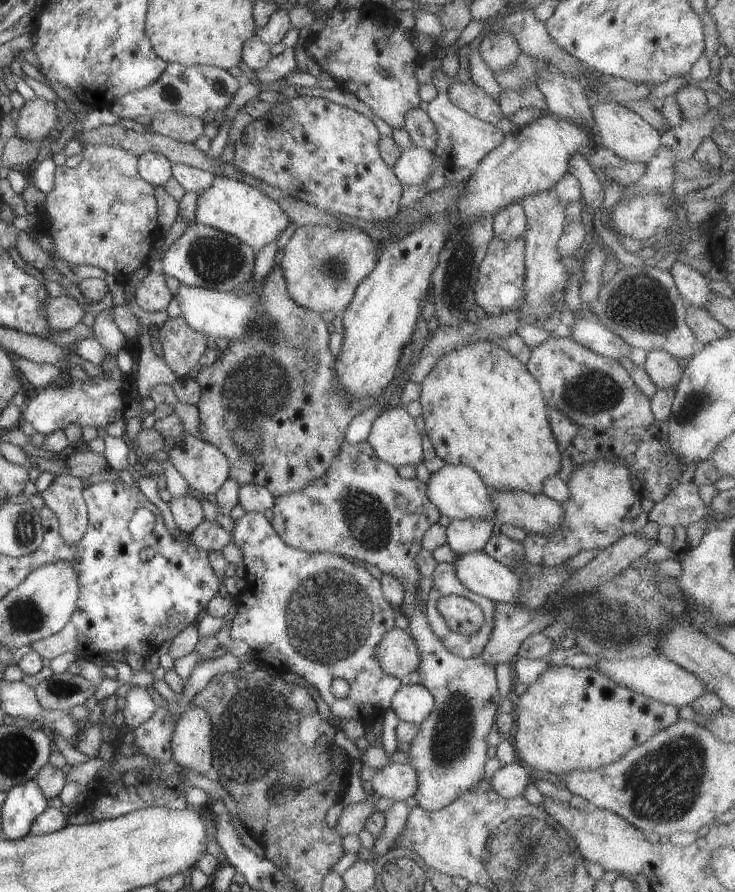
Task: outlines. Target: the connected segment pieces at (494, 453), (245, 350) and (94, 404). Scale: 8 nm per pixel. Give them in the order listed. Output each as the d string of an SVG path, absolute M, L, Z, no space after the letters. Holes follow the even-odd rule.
M477 341L461 345L449 351L445 356L441 356L435 364L432 364L431 370L429 370L427 376L423 377L420 386L420 394L416 399L421 405L421 412L419 412L419 414L422 416L424 430L428 439L431 441L431 446L434 448L435 454L444 464L463 465L473 469L481 477L486 487L491 487L495 490L523 491L531 493L532 495L541 493L540 490L543 481L549 475L558 471L561 449L556 443L553 434L551 434L548 423L547 407L544 403L540 386L529 372L527 372L526 366L522 362L519 362L517 358L513 358L503 346L499 347L491 341Z
M272 268L270 272L267 272L263 276L265 280L261 280L259 284L259 290L257 292L257 308L263 310L267 314L267 318L273 322L275 326L275 336L269 336L265 334L263 330L251 330L247 336L243 336L241 340L231 340L227 348L221 352L221 356L215 360L212 364L203 367L195 376L195 382L201 389L199 400L195 408L198 412L198 436L199 438L215 445L228 460L229 470L228 478L232 478L238 482L238 485L246 485L247 483L253 483L256 485L263 485L274 497L279 497L282 494L288 492L298 491L303 488L311 479L320 478L320 476L327 470L334 454L337 452L340 444L344 440L343 435L347 424L351 418L359 414L362 410L365 410L370 404L374 403L376 399L359 399L358 401L345 401L336 390L336 378L335 371L332 370L332 364L335 362L334 357L329 353L327 342L328 336L331 333L330 325L323 321L320 313L306 310L293 303L293 300L287 296L285 292L285 280L281 276L280 268ZM237 425L244 425L247 429L254 429L254 432L258 435L258 438L262 441L261 448L252 455L244 455L233 443L232 443L232 429Z
M106 354L98 365L102 376L89 377L85 382L74 378L66 379L63 387L47 385L33 398L21 399L20 422L29 422L36 432L41 432L43 435L48 435L57 429L64 430L69 424L78 424L81 428L93 426L97 429L114 422L115 414L122 414L124 407L133 399L124 388L121 370L115 357Z

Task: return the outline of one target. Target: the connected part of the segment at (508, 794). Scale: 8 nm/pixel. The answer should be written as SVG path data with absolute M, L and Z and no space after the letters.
M519 760L502 766L495 771L491 778L492 790L503 799L522 796L526 785L530 781L527 766Z

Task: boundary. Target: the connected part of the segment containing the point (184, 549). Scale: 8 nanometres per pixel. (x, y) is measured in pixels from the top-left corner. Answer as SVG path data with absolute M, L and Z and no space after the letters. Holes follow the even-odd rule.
M103 481L91 484L82 490L88 518L83 536L75 544L75 550L68 562L76 572L78 588L74 609L69 620L55 634L35 641L29 646L43 659L48 661L59 654L71 652L78 659L94 660L100 653L135 652L135 656L147 657L159 648L164 640L171 640L181 630L194 625L194 620L201 610L218 595L221 578L211 570L207 552L198 548L186 534L174 537L166 527L162 514L141 493L134 484ZM147 508L154 516L154 527L150 534L135 541L127 529L127 521L135 510ZM142 548L153 548L153 557L147 562L139 560Z

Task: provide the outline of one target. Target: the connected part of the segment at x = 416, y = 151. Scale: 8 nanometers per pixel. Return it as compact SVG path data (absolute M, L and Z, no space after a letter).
M413 146L401 152L391 170L402 187L417 185L431 176L435 156L431 150Z

